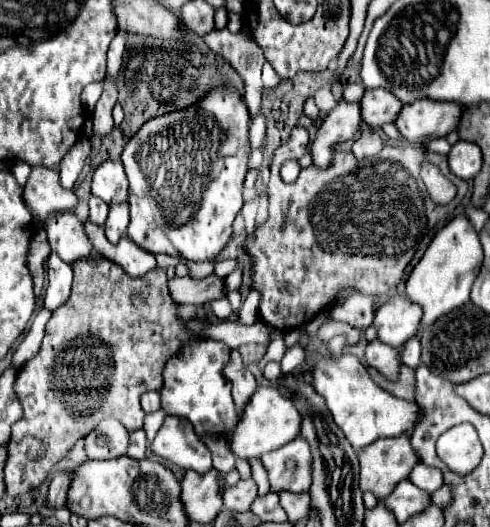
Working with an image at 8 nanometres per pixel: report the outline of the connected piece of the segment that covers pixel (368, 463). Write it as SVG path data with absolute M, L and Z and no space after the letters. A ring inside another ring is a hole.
M406 436L382 438L358 452L360 458L360 488L372 492L378 500L386 498L394 484L406 480L418 464L410 440Z

